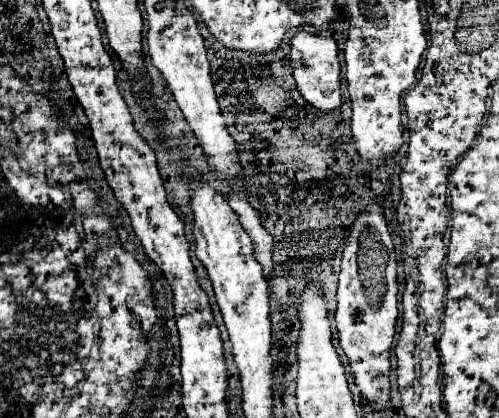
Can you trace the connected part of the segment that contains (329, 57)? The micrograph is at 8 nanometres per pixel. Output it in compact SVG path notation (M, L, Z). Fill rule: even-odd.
M298 31L290 43L290 67L298 91L310 105L322 111L340 107L340 61L338 47L332 37L314 37L312 33Z

